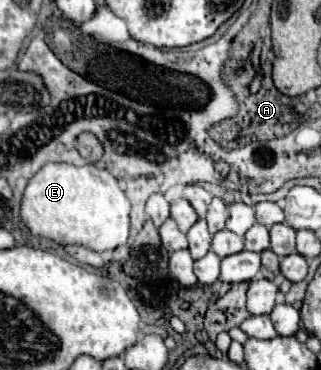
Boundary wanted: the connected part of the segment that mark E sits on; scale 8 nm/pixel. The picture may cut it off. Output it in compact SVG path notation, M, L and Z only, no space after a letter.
M52 162L40 168L36 176L30 178L24 196L22 196L22 222L30 228L34 236L50 238L56 244L80 244L92 248L96 252L114 250L120 244L126 244L130 232L130 200L126 198L124 190L118 186L118 180L104 168L94 164L86 166L72 166L66 162Z

